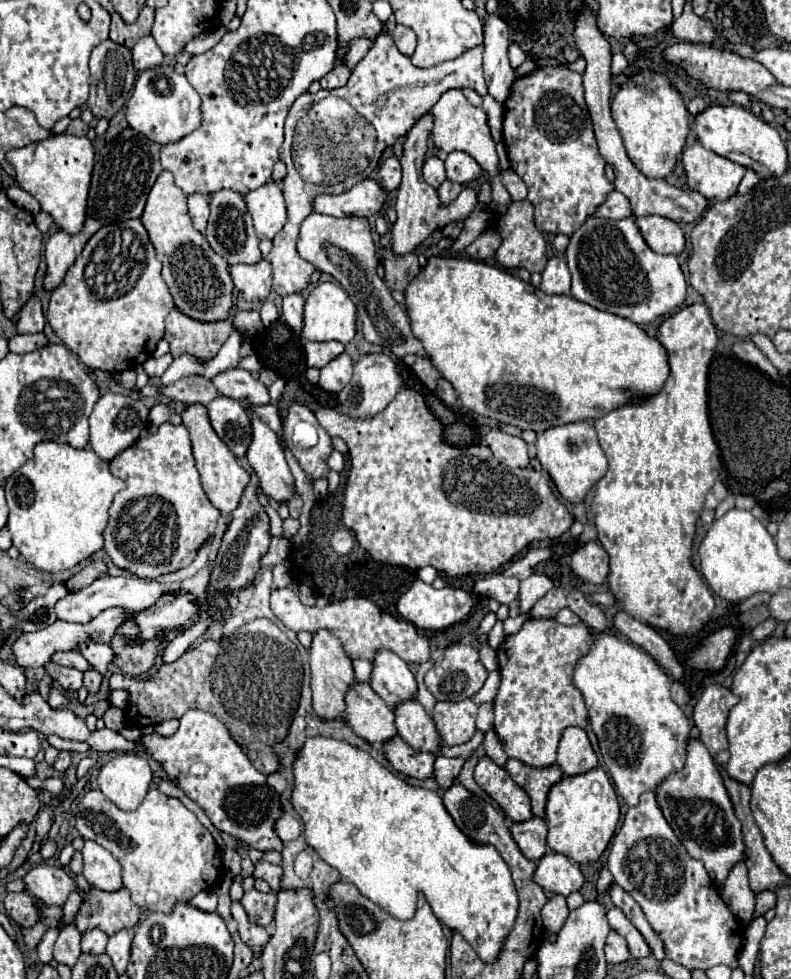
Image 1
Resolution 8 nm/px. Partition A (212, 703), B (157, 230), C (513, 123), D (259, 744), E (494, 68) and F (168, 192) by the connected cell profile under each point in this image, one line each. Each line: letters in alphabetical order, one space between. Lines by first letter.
A D
B F
C
E

